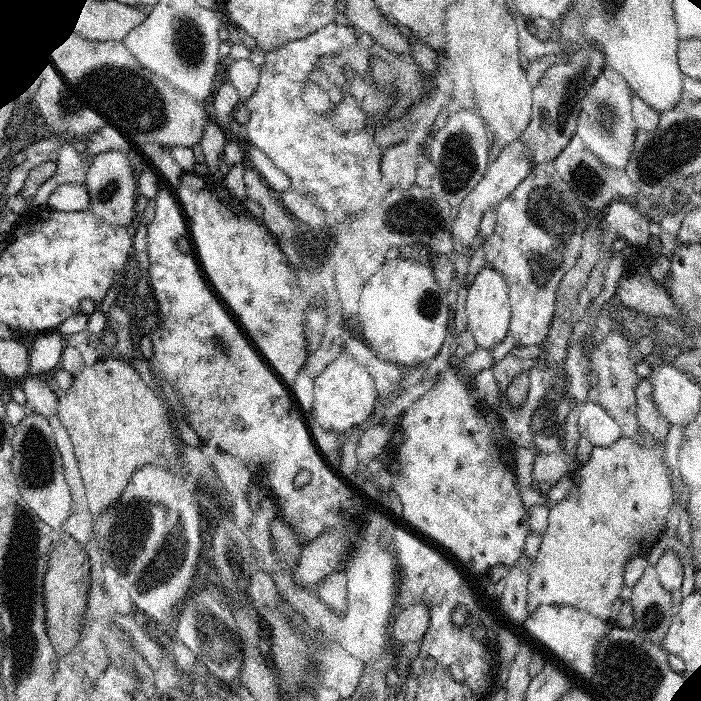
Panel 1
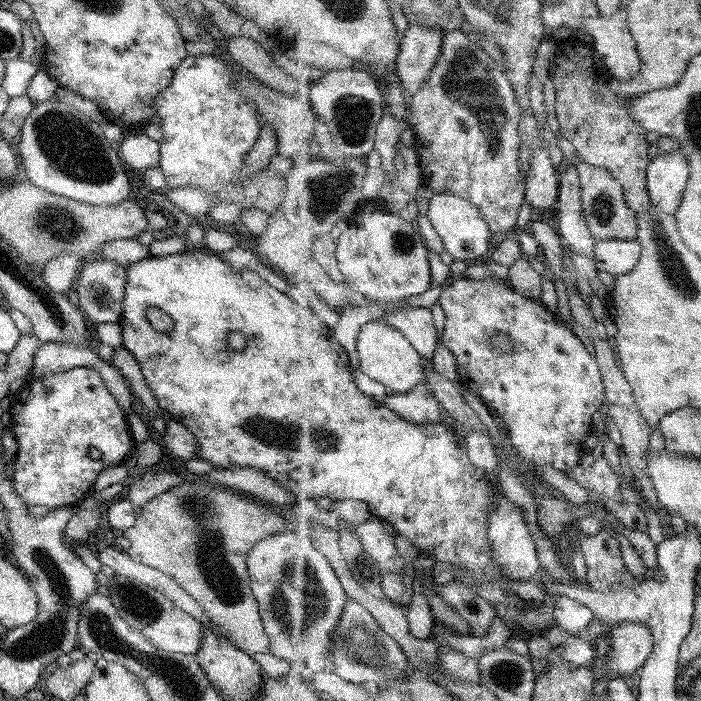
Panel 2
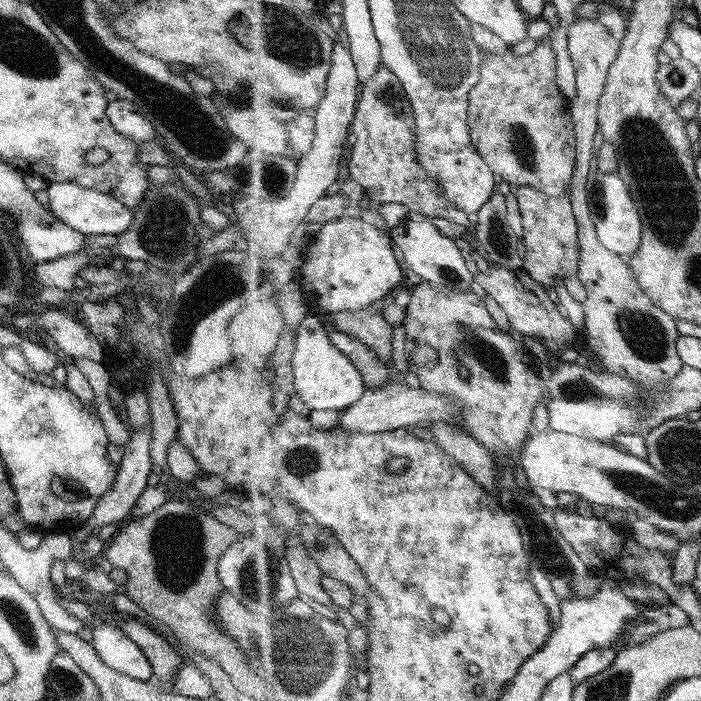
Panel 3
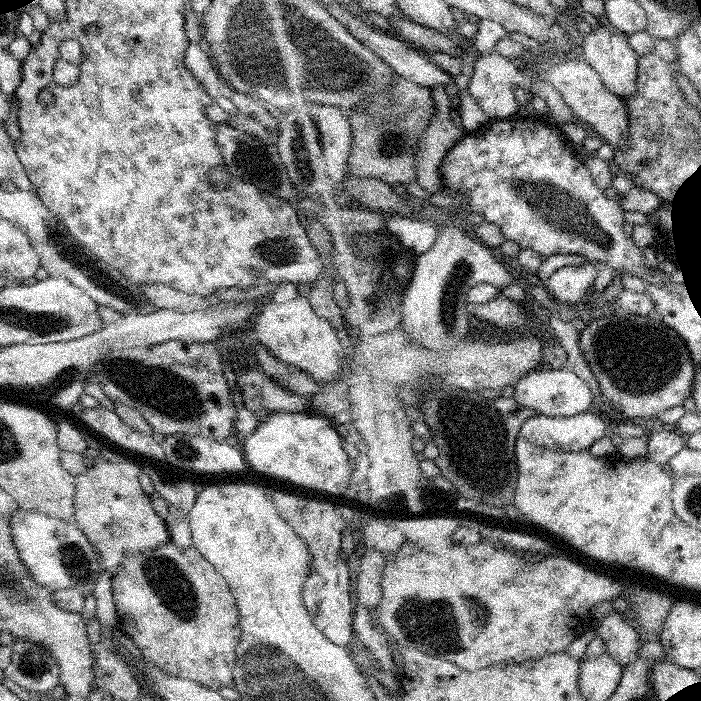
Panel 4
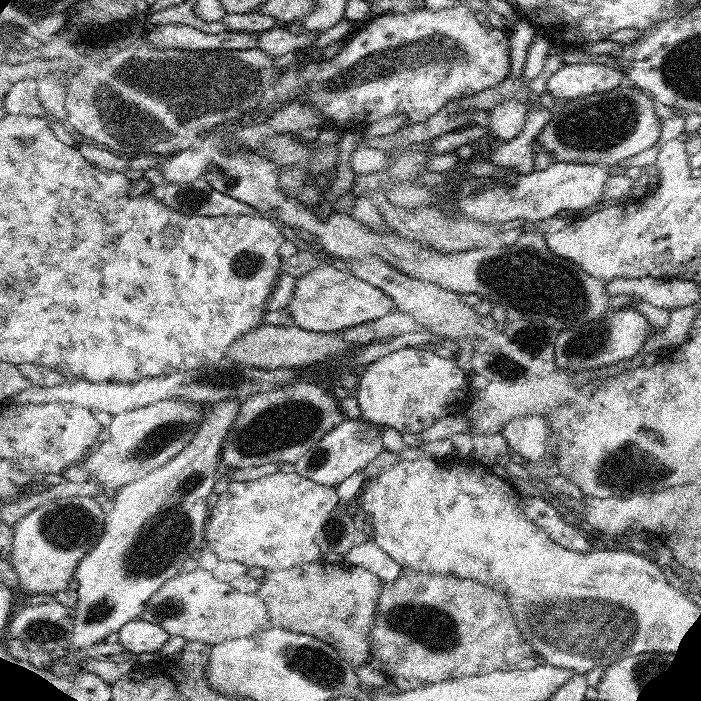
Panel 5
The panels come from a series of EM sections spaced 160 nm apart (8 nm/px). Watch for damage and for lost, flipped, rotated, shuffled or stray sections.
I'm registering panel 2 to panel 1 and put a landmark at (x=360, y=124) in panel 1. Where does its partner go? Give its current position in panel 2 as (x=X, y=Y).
(x=251, y=132)

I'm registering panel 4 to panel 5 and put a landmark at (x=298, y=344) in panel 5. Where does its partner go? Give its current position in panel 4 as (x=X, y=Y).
(x=248, y=346)

